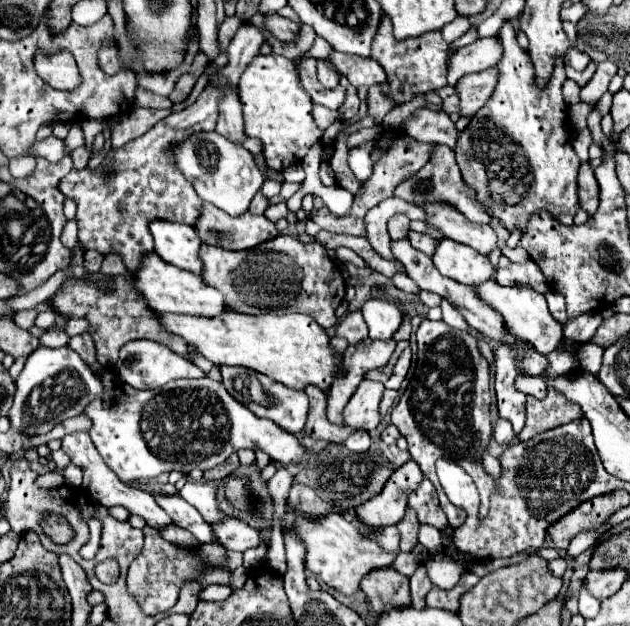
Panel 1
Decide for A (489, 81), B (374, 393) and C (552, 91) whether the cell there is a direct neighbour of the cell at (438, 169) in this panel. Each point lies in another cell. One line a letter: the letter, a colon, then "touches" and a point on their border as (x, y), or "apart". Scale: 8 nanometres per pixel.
A: apart
B: apart
C: touches (463, 179)

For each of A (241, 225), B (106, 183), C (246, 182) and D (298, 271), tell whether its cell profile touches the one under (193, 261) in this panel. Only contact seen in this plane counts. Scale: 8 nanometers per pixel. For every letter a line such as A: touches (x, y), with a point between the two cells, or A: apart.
A: touches (197, 234)
B: touches (164, 220)
C: apart
D: touches (200, 259)

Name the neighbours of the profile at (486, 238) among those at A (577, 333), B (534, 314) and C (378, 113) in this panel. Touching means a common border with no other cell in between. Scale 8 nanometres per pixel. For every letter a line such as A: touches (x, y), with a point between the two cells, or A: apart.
A: apart
B: apart
C: apart

